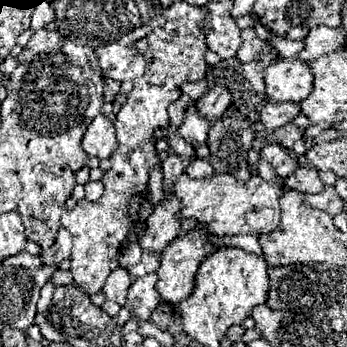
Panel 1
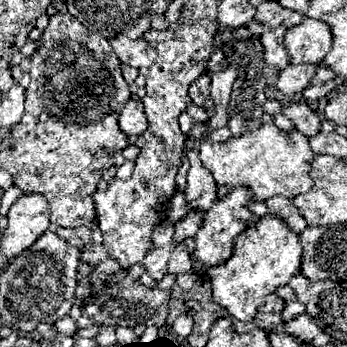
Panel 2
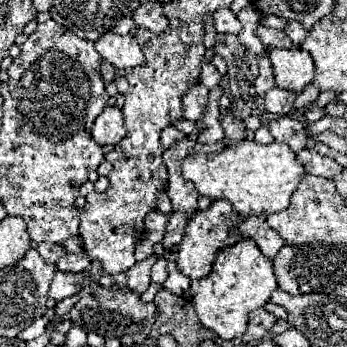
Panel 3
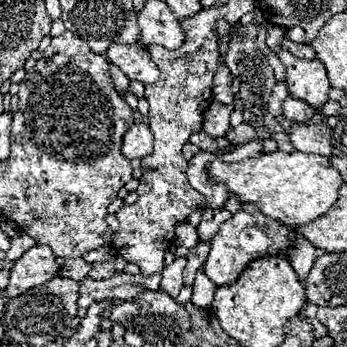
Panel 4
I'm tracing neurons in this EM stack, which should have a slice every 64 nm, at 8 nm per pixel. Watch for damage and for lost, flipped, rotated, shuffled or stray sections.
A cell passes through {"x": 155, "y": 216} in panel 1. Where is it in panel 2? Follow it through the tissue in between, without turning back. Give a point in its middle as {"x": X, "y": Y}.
{"x": 202, "y": 190}

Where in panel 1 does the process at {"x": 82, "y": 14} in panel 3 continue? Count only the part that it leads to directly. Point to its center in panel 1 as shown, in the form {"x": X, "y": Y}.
{"x": 120, "y": 10}

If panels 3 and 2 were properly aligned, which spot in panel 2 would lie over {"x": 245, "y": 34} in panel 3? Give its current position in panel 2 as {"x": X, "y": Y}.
{"x": 258, "y": 18}

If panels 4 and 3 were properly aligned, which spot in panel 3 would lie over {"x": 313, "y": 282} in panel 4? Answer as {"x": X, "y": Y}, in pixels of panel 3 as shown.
{"x": 281, "y": 270}

